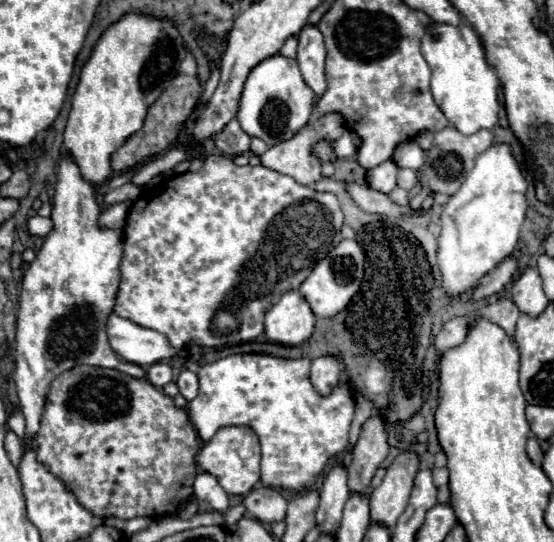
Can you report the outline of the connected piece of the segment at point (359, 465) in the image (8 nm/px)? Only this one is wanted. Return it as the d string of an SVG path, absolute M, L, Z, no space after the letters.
M380 414L372 416L364 424L358 444L352 450L352 464L348 466L348 490L350 494L366 494L370 490L370 480L374 472L388 456L386 426Z

